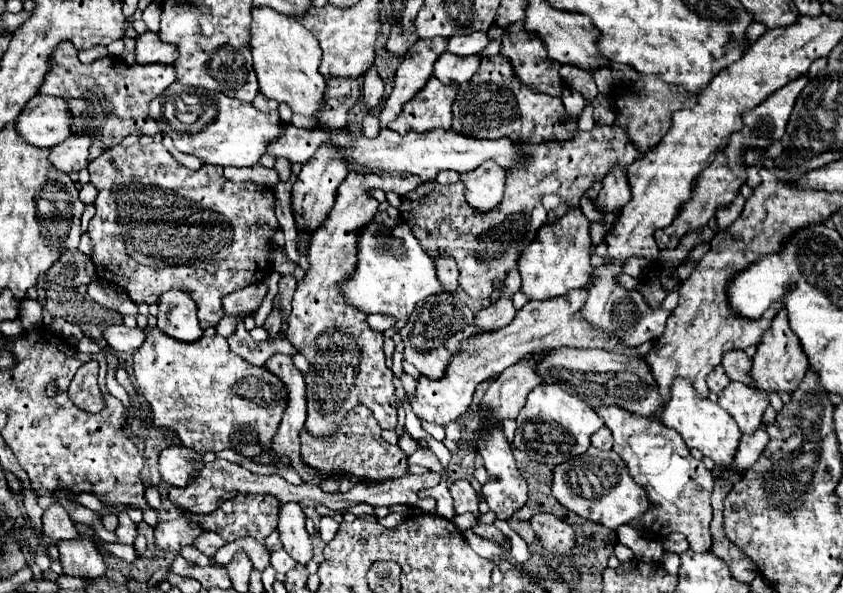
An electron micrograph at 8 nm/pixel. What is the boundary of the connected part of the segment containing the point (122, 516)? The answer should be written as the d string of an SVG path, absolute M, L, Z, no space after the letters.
M126 512L118 514L118 528L116 528L116 542L118 544L134 544L136 536L138 536L138 528L136 524L130 520L130 516Z

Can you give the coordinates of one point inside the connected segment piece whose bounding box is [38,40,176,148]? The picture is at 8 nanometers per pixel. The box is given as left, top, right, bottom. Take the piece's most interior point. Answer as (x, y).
(108, 99)

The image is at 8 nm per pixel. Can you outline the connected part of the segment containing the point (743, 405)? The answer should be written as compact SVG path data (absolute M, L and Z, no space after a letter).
M730 382L726 390L718 394L718 404L734 418L742 434L752 434L762 424L768 398L746 384Z

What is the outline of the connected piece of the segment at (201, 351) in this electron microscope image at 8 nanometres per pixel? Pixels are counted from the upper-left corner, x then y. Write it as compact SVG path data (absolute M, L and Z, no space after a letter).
M144 328L144 342L134 352L134 376L142 396L150 402L153 421L142 427L170 426L180 436L186 448L194 448L200 454L218 452L224 448L236 450L246 458L256 458L264 448L272 444L278 430L282 412L286 408L286 388L264 366L252 366L244 358L228 350L226 338L202 336L198 342L182 342L170 338L160 328Z

